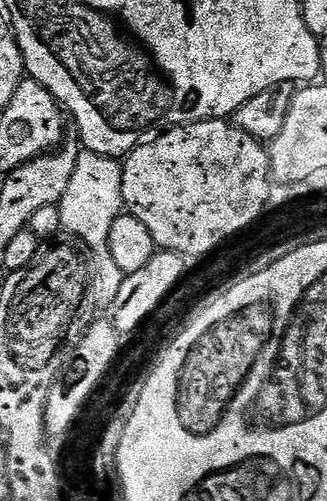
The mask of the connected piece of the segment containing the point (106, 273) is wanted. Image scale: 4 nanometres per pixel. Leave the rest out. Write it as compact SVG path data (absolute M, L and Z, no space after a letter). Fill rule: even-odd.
M81 151L80 157L76 159L74 174L70 174L70 184L66 186L66 192L62 194L58 205L63 231L73 232L90 250L94 279L90 286L91 301L93 299L100 307L108 309L115 305L126 275L115 262L109 248L110 226L122 215L125 207L122 194L123 173L124 169L117 157Z

